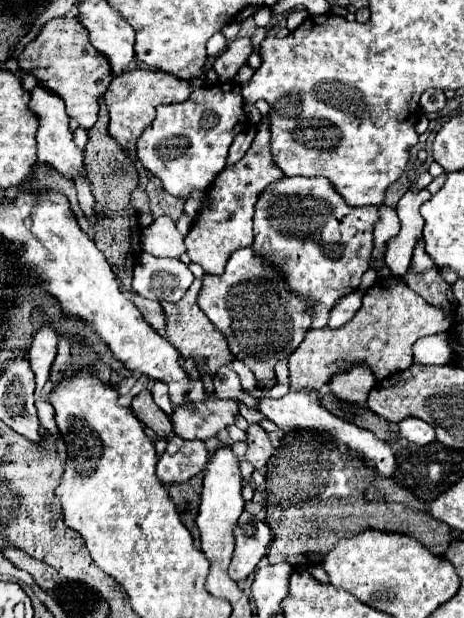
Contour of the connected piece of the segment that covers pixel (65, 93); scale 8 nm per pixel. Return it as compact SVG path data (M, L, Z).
M57 17L45 23L43 31L35 41L31 41L19 55L19 67L31 71L41 87L57 93L67 107L67 115L75 117L85 129L91 129L99 115L99 97L105 95L113 73L111 67L89 41L89 31L81 19Z

